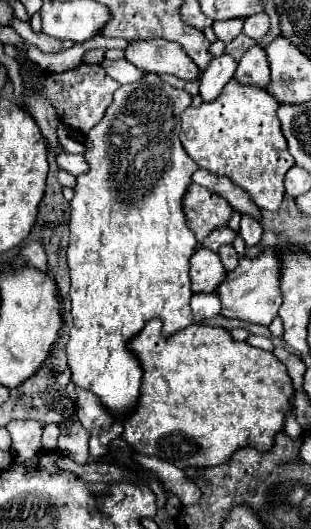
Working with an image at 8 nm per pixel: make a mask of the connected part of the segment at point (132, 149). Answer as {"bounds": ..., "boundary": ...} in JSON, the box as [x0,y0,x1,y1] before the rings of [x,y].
{"bounds":[67,75,199,417],"boundary":[[[145,75],[139,81],[139,85],[141,87],[117,89],[113,103],[105,111],[105,117],[85,137],[87,139],[85,141],[85,147],[87,147],[85,159],[89,161],[91,169],[87,175],[77,177],[75,197],[71,201],[71,223],[69,223],[71,241],[69,241],[69,249],[67,249],[67,263],[69,263],[69,271],[71,271],[71,291],[69,293],[71,293],[71,315],[73,315],[73,327],[69,331],[69,343],[67,343],[69,369],[71,369],[75,385],[99,395],[101,403],[117,417],[123,417],[123,413],[131,411],[131,407],[135,405],[135,401],[139,397],[141,375],[143,375],[137,359],[125,349],[127,339],[137,335],[143,329],[145,321],[155,319],[155,317],[163,319],[163,335],[171,335],[173,331],[179,331],[179,329],[193,325],[193,315],[191,315],[191,307],[189,307],[189,297],[193,295],[191,283],[189,283],[189,261],[191,261],[191,255],[195,255],[197,245],[199,245],[199,241],[195,239],[195,235],[191,235],[191,229],[187,227],[187,217],[183,215],[183,195],[187,195],[187,187],[191,187],[191,183],[193,183],[191,177],[199,167],[195,167],[195,161],[183,151],[183,145],[179,141],[179,119],[181,119],[181,113],[191,105],[191,95],[187,91],[179,91],[179,89],[171,87],[169,83],[161,81],[159,75]]]}

